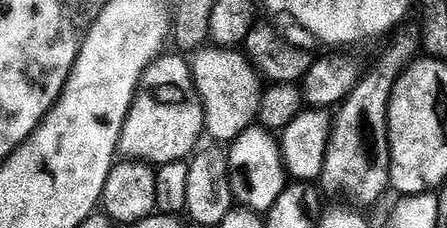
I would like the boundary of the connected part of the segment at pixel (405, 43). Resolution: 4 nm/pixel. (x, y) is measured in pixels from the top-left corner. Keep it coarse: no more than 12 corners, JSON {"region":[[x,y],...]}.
{"region":[[391,38],[334,115],[318,181],[352,207],[390,189],[394,83],[422,49]]}

